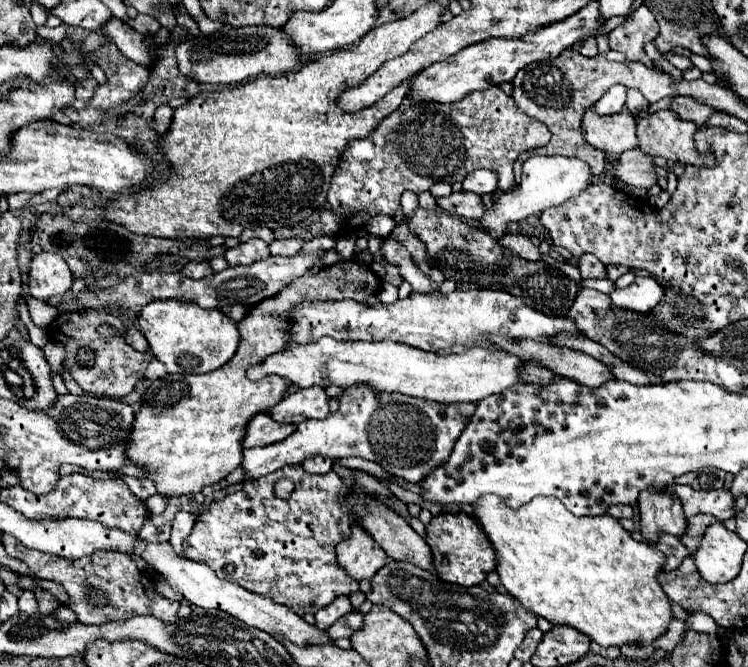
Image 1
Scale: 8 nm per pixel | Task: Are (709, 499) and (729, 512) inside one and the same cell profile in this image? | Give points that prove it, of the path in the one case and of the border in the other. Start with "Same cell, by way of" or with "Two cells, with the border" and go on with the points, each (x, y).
Same cell, by way of (715, 510), (725, 514)

